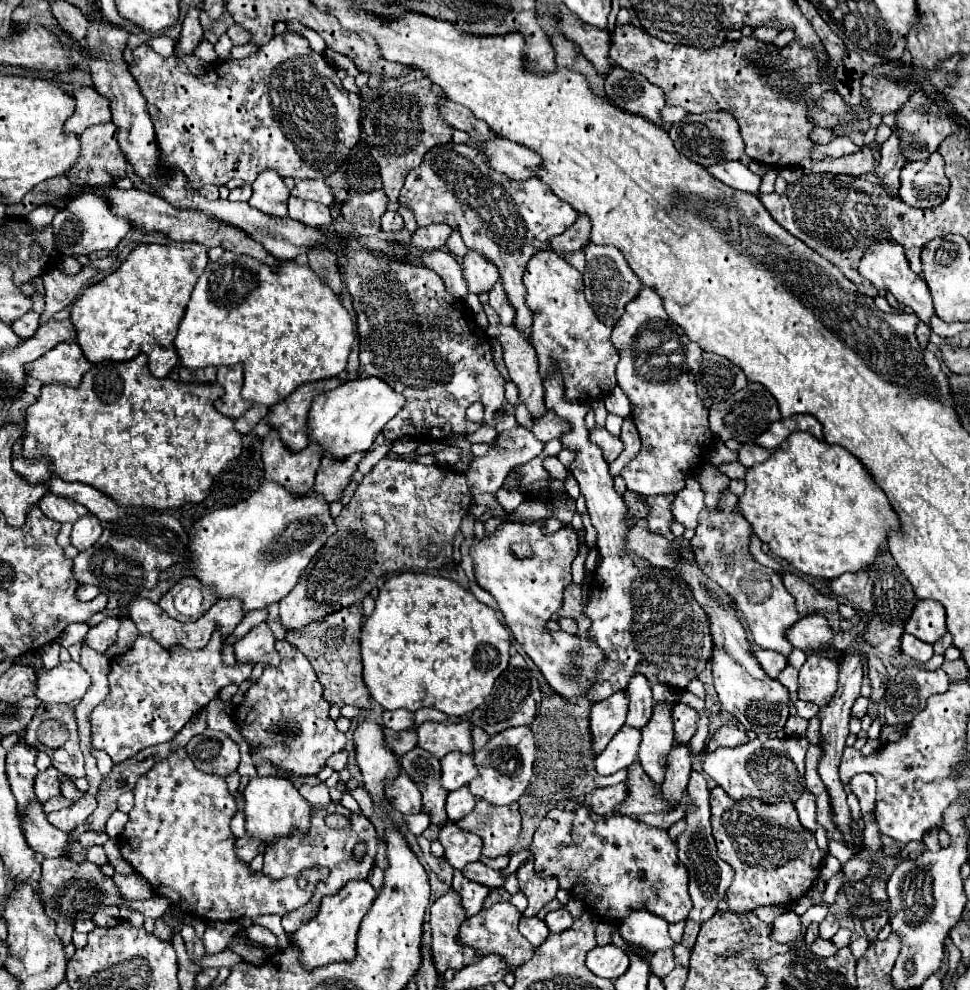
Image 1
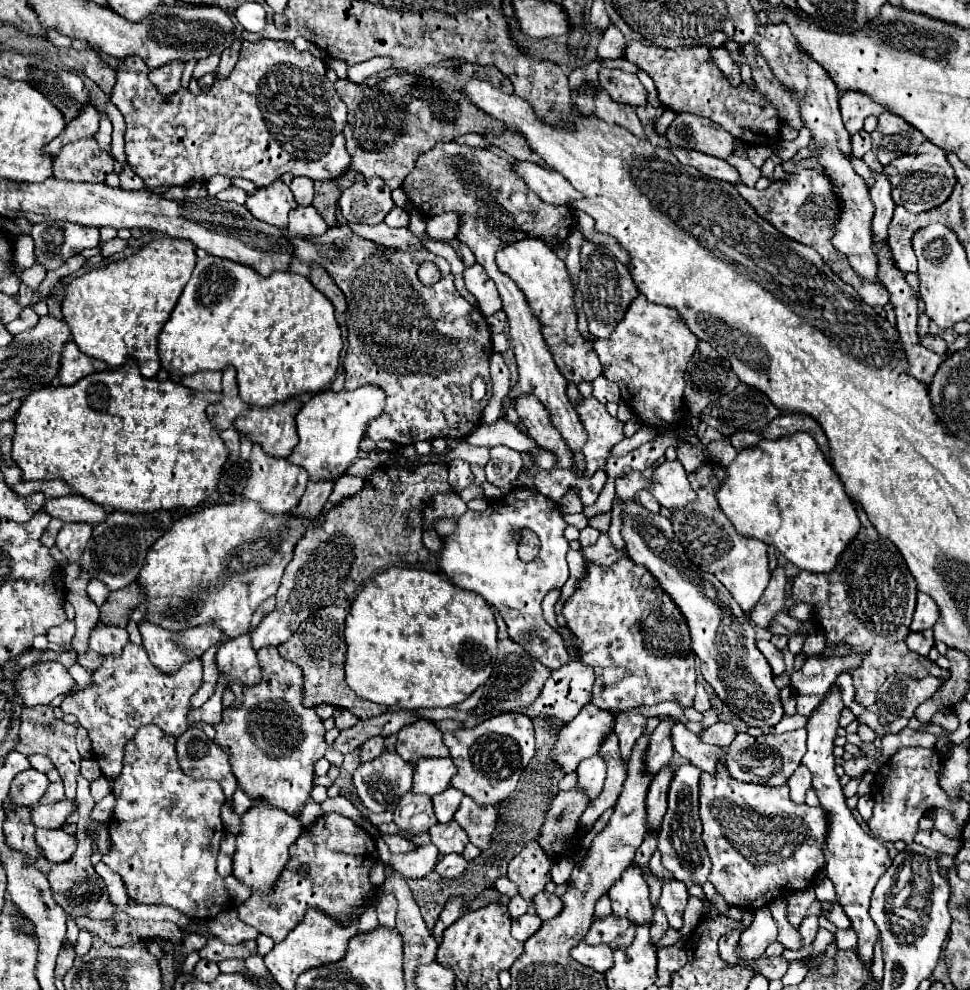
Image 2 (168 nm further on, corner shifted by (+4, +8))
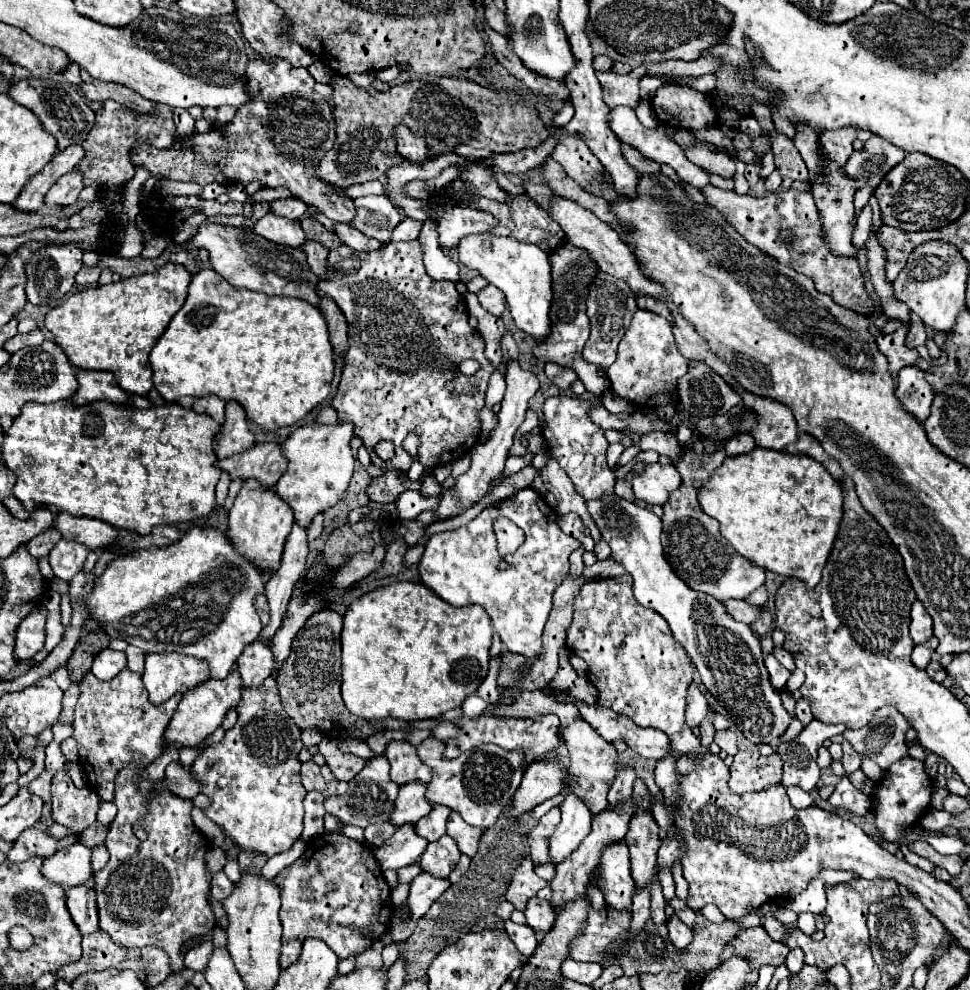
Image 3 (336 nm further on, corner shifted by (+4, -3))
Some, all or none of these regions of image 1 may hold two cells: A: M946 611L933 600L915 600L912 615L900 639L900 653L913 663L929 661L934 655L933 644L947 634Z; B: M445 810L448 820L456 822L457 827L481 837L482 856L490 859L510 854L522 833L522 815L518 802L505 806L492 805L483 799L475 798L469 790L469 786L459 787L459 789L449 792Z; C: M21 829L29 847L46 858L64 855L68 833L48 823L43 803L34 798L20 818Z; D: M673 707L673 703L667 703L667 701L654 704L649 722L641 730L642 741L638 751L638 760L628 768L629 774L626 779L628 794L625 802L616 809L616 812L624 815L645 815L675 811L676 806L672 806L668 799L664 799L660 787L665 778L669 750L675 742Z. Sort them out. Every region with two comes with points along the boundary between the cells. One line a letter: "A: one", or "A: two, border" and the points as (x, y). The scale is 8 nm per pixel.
A: two, border (905, 632), (909, 632), (932, 644)
B: two, border (478, 799), (474, 807), (456, 822)
C: one
D: two, border (638, 760), (644, 772), (659, 786)

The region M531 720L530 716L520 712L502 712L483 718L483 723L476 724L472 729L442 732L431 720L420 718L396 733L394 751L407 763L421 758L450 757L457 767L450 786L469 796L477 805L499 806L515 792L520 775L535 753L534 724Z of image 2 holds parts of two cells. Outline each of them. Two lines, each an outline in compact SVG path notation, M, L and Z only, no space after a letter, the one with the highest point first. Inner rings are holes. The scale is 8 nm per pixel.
M502 712L483 718L483 723L476 724L472 729L442 732L448 757L457 767L450 786L469 796L477 805L499 806L515 792L520 775L535 753L534 724L531 720L530 716L520 712Z
M420 718L413 724L405 725L396 735L394 751L407 763L421 758L449 756L448 747L442 741L442 731L431 720Z

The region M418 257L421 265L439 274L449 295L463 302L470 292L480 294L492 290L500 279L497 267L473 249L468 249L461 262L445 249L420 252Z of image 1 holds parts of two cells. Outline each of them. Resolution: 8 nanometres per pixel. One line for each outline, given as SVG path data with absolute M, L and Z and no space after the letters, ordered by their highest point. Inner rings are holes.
M445 249L420 252L418 257L421 265L439 274L449 295L465 302L470 291L463 277L461 262L455 260L452 254Z
M468 249L461 260L463 277L471 293L480 294L492 290L500 279L497 267L478 251Z

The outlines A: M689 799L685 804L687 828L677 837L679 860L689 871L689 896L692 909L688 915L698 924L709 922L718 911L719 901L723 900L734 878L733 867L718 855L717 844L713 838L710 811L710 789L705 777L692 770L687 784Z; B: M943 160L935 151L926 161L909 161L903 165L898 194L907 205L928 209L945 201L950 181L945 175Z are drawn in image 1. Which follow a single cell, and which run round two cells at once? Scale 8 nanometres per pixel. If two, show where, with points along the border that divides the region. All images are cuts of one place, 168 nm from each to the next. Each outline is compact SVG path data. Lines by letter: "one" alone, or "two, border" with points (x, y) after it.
A: one
B: one

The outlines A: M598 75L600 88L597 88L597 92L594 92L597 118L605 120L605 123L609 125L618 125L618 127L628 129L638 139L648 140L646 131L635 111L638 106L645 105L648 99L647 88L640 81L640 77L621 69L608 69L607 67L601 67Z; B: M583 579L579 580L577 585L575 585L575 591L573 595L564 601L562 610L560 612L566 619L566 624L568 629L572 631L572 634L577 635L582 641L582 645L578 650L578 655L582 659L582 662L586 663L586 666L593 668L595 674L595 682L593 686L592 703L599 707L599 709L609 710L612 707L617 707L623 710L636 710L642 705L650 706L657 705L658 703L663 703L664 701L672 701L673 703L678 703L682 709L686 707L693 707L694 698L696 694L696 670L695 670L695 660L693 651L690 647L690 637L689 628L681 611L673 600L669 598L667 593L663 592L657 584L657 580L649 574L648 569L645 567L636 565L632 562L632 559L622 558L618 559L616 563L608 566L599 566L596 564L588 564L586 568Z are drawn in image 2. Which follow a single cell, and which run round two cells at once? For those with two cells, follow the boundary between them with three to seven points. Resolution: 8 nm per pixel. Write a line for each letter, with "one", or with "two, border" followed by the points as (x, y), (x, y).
A: two, border (600, 88), (616, 102), (632, 105), (635, 108)
B: one

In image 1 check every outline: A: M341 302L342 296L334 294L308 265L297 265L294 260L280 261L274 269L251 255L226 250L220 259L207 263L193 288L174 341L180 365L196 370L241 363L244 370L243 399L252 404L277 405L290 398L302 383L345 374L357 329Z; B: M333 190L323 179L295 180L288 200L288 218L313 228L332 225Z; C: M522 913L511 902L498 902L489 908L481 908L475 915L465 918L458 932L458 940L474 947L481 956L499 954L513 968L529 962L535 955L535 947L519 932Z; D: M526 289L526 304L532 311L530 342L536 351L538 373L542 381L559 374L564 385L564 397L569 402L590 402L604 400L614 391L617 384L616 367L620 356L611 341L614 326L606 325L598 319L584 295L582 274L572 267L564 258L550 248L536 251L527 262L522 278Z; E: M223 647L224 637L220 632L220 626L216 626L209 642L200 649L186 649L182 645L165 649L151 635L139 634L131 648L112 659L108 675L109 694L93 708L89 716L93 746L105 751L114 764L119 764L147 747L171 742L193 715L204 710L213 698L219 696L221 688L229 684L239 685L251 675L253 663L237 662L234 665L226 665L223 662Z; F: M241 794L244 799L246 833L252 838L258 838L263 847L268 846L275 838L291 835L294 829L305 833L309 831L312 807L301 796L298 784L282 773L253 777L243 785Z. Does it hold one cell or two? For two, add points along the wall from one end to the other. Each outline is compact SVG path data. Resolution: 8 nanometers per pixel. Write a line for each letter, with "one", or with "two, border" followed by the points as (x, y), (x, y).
A: one
B: two, border (290, 195), (293, 194), (299, 198), (320, 202), (329, 208)
C: one
D: one
E: one
F: one

